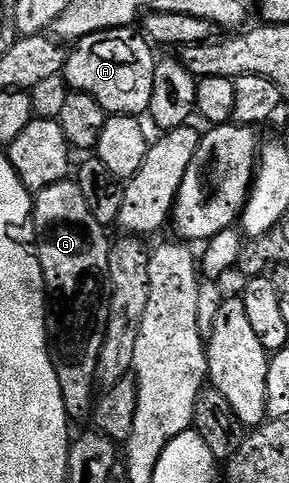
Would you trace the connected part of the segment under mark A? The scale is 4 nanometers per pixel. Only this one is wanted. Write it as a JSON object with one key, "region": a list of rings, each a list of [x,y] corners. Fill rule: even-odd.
{"region":[[[132,27],[106,29],[87,35],[69,50],[63,77],[72,91],[94,97],[109,116],[140,117],[147,112],[154,93],[154,69],[158,62],[155,53],[153,44],[139,30]]]}

